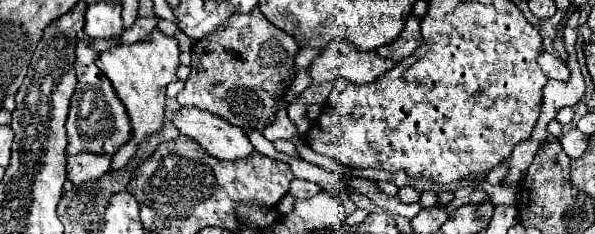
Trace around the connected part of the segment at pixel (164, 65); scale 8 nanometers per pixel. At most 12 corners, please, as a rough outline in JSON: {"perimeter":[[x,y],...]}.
{"perimeter":[[153,30],[95,58],[123,102],[133,136],[123,168],[143,138],[163,130],[165,88],[179,46]]}

